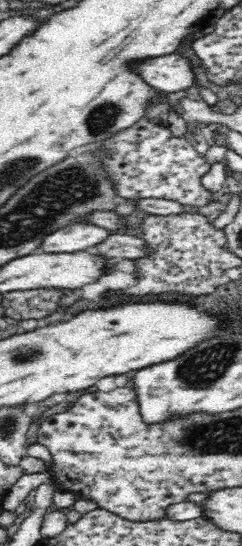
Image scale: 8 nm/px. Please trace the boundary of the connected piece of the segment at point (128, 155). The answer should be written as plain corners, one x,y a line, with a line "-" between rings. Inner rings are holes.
140,120
133,128
125,129
99,145
106,146
112,152
112,159
106,159
106,169
114,177
122,198
131,201
168,199
197,208
216,199
214,193
208,193
200,183
200,177
208,171
210,163
184,137
172,135
168,125

